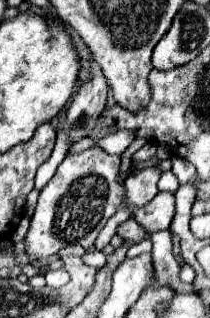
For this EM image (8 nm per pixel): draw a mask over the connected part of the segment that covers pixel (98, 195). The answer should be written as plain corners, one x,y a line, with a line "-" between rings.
92,146
80,154
68,154
58,166
52,180
42,188
28,234
24,238
30,260
58,254
68,244
90,248
108,218
118,210
124,196
124,184
118,184
120,156
106,154
100,146

